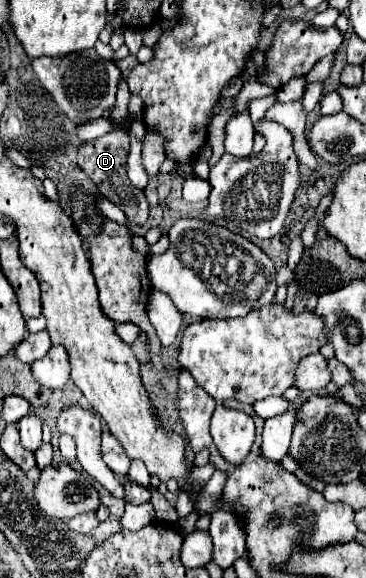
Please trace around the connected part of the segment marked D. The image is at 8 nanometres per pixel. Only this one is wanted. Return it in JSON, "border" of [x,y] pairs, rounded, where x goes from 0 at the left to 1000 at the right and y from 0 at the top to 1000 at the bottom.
{"border":[[[314,227],[314,230],[270,237],[265,244],[227,247],[216,254],[210,282],[249,306],[249,313],[265,320],[276,337],[336,362],[352,386],[391,389],[402,382],[402,375],[407,375],[407,348],[396,341],[396,330],[363,324],[352,306],[347,306],[347,265],[352,265],[352,254],[347,254],[347,247],[336,251],[331,240],[347,240],[342,227]]]}

